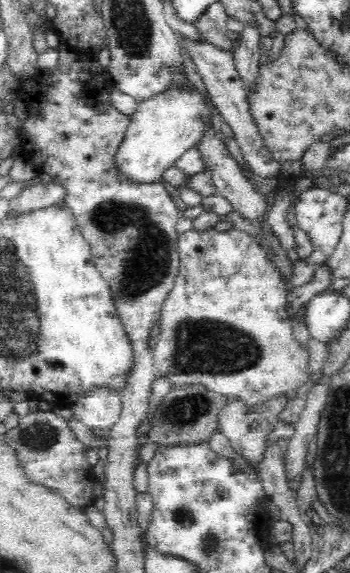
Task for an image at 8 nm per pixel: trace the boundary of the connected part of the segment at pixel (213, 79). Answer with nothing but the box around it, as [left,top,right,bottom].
[181,38,279,178]

